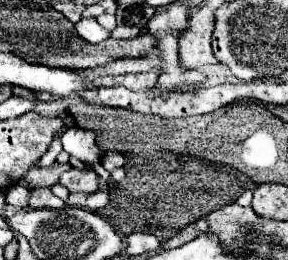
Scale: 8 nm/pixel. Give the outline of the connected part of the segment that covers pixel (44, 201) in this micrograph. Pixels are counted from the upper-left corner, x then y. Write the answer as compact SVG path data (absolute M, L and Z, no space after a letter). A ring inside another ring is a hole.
M34 189L30 197L30 205L32 207L60 207L64 205L64 201L56 197L50 189Z

